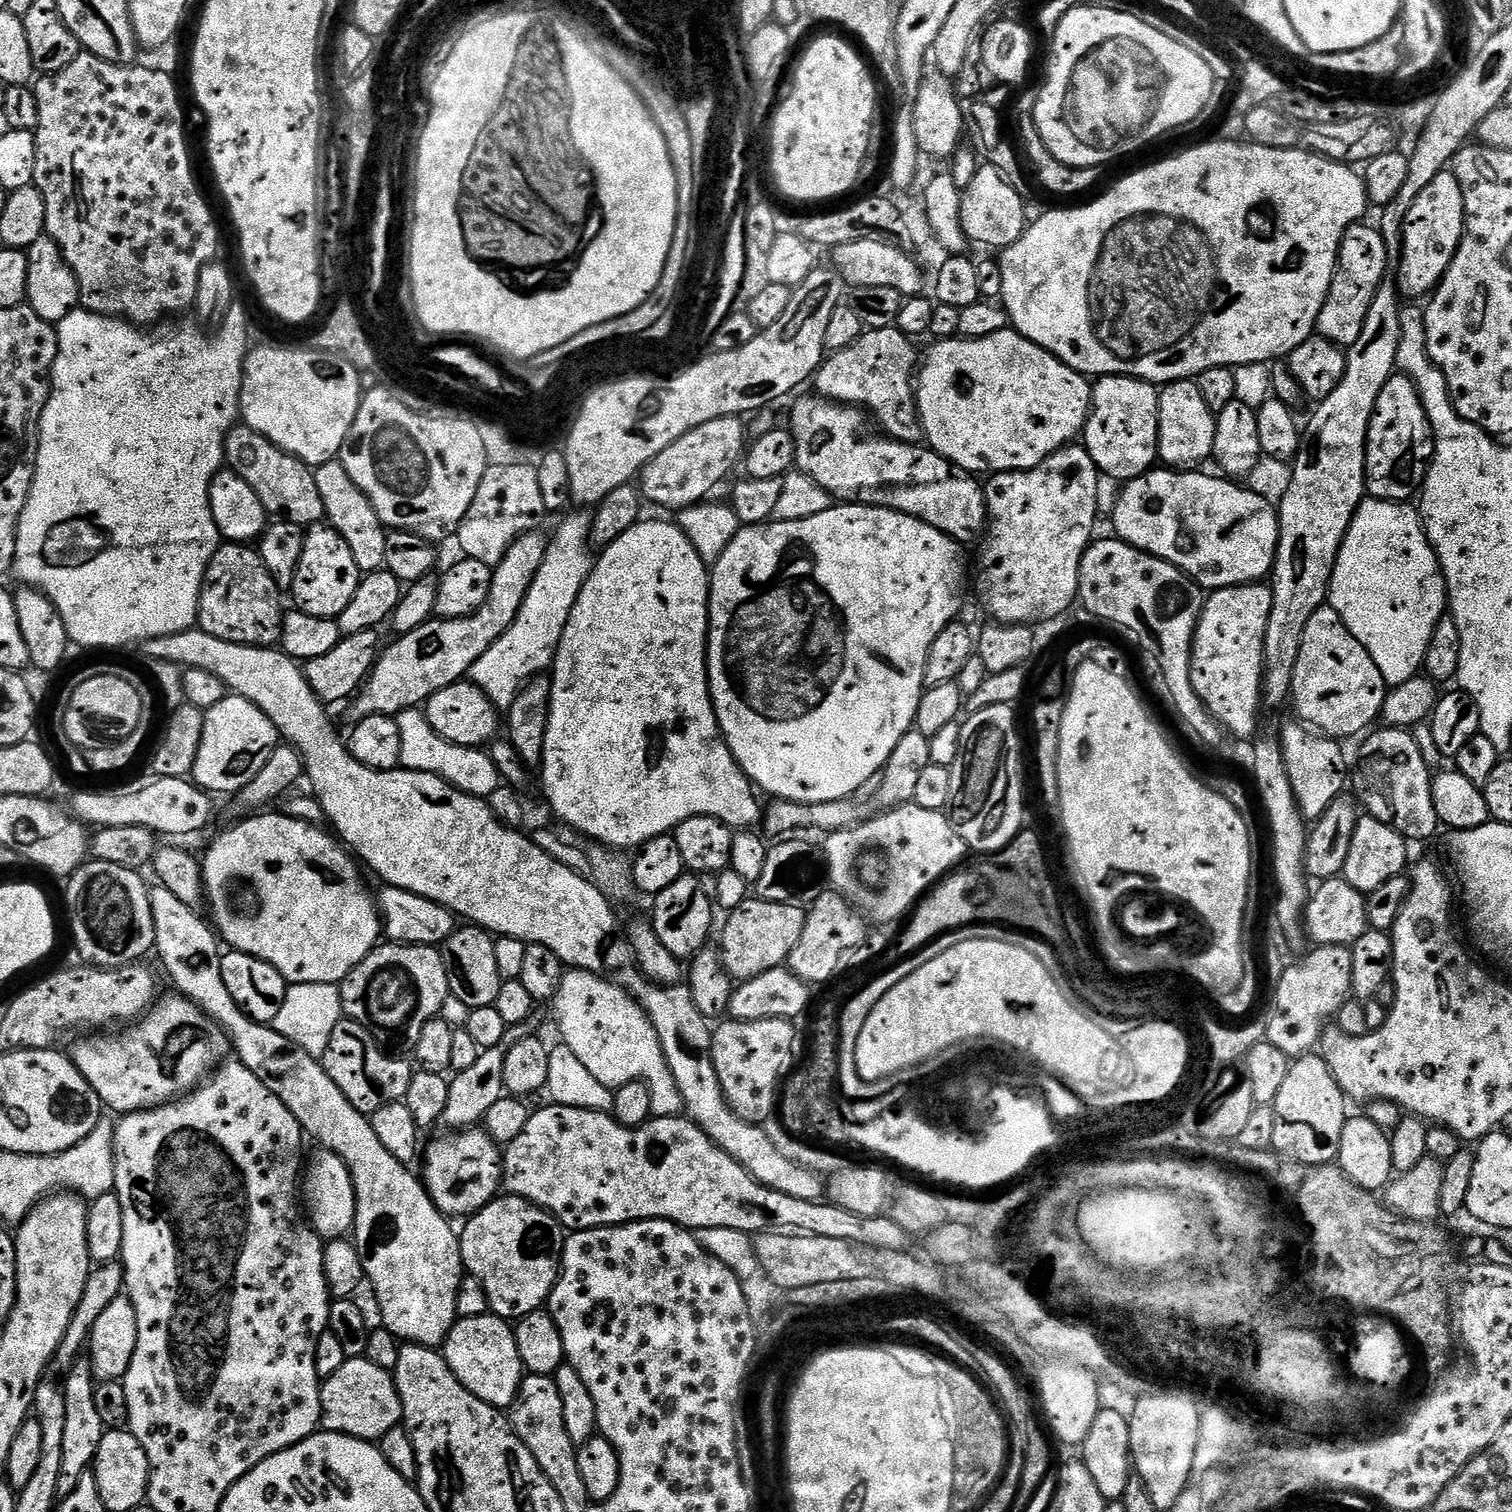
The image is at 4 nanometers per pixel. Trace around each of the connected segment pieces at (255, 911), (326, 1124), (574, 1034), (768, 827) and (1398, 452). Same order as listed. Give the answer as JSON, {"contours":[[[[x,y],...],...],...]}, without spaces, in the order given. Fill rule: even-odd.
{"contours":[[[[252,814],[249,820],[228,828],[208,848],[208,853],[202,856],[202,871],[204,873],[204,894],[207,907],[212,907],[211,923],[218,933],[219,939],[229,949],[245,952],[278,970],[282,978],[288,981],[289,985],[304,983],[328,983],[339,985],[366,958],[371,954],[373,948],[377,947],[382,940],[382,925],[380,922],[380,910],[377,901],[368,893],[364,885],[364,876],[361,865],[350,855],[349,849],[335,835],[323,832],[323,827],[307,824],[301,820],[295,820],[283,814],[277,816],[260,816],[264,814]]],[[[156,886],[149,891],[148,897],[150,898],[150,910],[154,914],[154,938],[156,939],[154,952],[155,955],[160,955],[160,960],[164,963],[164,968],[168,971],[168,976],[172,979],[173,986],[176,987],[173,989],[175,989],[179,995],[184,996],[190,1002],[194,1002],[198,1005],[199,1008],[227,1034],[228,1042],[235,1059],[245,1064],[254,1074],[258,1074],[258,1078],[262,1078],[264,1085],[281,1100],[288,1110],[290,1110],[290,1114],[294,1114],[294,1118],[299,1122],[305,1133],[307,1133],[311,1139],[313,1136],[313,1138],[320,1143],[317,1145],[319,1145],[321,1149],[336,1152],[339,1156],[343,1156],[344,1161],[347,1162],[348,1169],[352,1175],[352,1181],[354,1182],[354,1190],[356,1191],[356,1227],[354,1229],[354,1243],[356,1252],[364,1262],[364,1275],[367,1283],[369,1285],[372,1283],[372,1288],[376,1291],[376,1304],[380,1307],[379,1323],[383,1325],[383,1327],[390,1329],[392,1333],[396,1335],[397,1340],[401,1342],[421,1344],[427,1348],[439,1349],[444,1341],[447,1340],[450,1330],[455,1326],[458,1319],[456,1314],[458,1286],[462,1286],[466,1275],[464,1259],[460,1253],[460,1237],[456,1236],[452,1231],[449,1224],[449,1217],[436,1209],[434,1202],[430,1198],[428,1189],[424,1187],[423,1179],[421,1179],[417,1173],[415,1176],[415,1174],[411,1172],[413,1169],[409,1167],[409,1165],[398,1162],[398,1158],[394,1158],[394,1154],[390,1154],[390,1150],[386,1150],[386,1146],[382,1146],[381,1140],[378,1139],[378,1134],[374,1134],[374,1126],[372,1125],[371,1119],[369,1119],[365,1113],[359,1112],[358,1109],[348,1101],[346,1094],[342,1094],[342,1090],[338,1090],[338,1086],[334,1086],[330,1074],[326,1074],[323,1063],[321,1063],[317,1057],[308,1054],[304,1048],[300,1048],[296,1045],[290,1038],[283,1037],[274,1027],[254,1022],[238,1006],[238,1002],[234,1002],[234,997],[230,994],[230,990],[226,990],[226,982],[222,982],[222,962],[220,961],[222,944],[218,939],[217,933],[214,931],[213,925],[209,923],[205,917],[204,921],[203,918],[199,916],[201,913],[197,911],[197,909],[186,906],[186,902],[180,901],[175,894],[170,894],[170,890]]],[[[565,971],[554,1007],[556,1024],[560,1027],[559,1039],[574,1050],[578,1062],[582,1062],[598,1082],[613,1090],[623,1084],[643,1082],[654,1094],[677,1095],[676,1083],[650,1018],[641,1010],[640,1003],[618,985],[593,972]]],[[[915,730],[907,732],[894,746],[894,754],[890,754],[887,764],[882,769],[879,777],[880,785],[876,788],[876,796],[868,800],[868,804],[861,798],[849,798],[846,800],[835,800],[834,802],[818,802],[817,804],[803,804],[793,800],[769,799],[762,812],[762,828],[769,837],[783,837],[785,834],[792,834],[795,828],[817,828],[823,834],[831,834],[838,830],[852,828],[864,820],[870,820],[880,812],[888,812],[903,804],[911,804],[914,801],[914,790],[918,787],[918,781],[926,766],[930,766],[930,738],[926,734]],[[765,828],[765,829],[764,829]],[[768,832],[769,833],[768,833]],[[786,832],[786,833],[783,833]]],[[[1393,374],[1386,382],[1386,386],[1382,386],[1382,394],[1378,394],[1378,402],[1374,406],[1374,414],[1370,418],[1368,427],[1366,470],[1364,471],[1367,495],[1378,500],[1411,501],[1419,493],[1424,475],[1428,472],[1428,464],[1432,461],[1432,446],[1432,427],[1420,401],[1418,390],[1408,377]]]]}

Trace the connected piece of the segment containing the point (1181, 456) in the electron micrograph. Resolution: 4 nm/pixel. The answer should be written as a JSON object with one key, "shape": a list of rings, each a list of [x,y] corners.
{"shape":[[[1195,379],[1175,380],[1173,384],[1163,385],[1159,389],[1158,402],[1158,456],[1165,460],[1172,470],[1192,470],[1204,459],[1209,459],[1214,450],[1214,434],[1216,433],[1216,416],[1206,406],[1202,393],[1198,391]]]}

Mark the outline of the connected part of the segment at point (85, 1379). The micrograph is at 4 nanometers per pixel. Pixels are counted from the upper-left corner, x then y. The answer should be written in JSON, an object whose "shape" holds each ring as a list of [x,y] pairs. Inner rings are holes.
{"shape":[[[77,1359],[76,1363],[64,1379],[66,1390],[66,1431],[62,1442],[62,1474],[58,1474],[58,1497],[69,1496],[78,1486],[83,1476],[89,1475],[90,1469],[95,1465],[98,1446],[102,1446],[105,1426],[98,1415],[94,1403],[94,1390],[97,1381],[92,1375],[92,1366],[87,1359]]]}

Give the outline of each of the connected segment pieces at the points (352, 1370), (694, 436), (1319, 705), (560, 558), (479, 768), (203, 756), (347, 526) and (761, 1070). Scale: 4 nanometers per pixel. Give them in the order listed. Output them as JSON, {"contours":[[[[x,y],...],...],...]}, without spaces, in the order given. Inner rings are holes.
{"contours":[[[[349,1358],[320,1386],[320,1428],[359,1440],[379,1442],[390,1430],[401,1427],[404,1407],[393,1373],[374,1366],[367,1358]]],[[[719,416],[710,422],[706,422],[697,428],[691,428],[678,442],[666,446],[662,454],[654,457],[650,463],[642,470],[642,496],[645,501],[657,504],[660,508],[676,508],[683,510],[695,504],[707,501],[708,496],[728,475],[732,472],[732,467],[741,463],[746,451],[746,439],[744,440],[745,421],[738,416]]],[[[1330,606],[1314,610],[1300,639],[1298,666],[1294,666],[1290,704],[1296,707],[1297,714],[1301,716],[1297,717],[1329,738],[1356,736],[1359,732],[1364,734],[1380,720],[1380,711],[1389,691],[1389,685],[1382,678],[1382,670],[1378,670],[1378,666],[1374,666],[1374,658],[1366,654],[1366,646],[1362,646],[1362,642],[1358,642],[1358,638],[1346,630],[1346,622],[1338,618],[1338,610]]],[[[584,510],[576,511],[580,512],[573,516],[565,515],[556,533],[550,536],[542,566],[538,566],[538,574],[534,582],[530,582],[522,610],[518,610],[514,622],[510,622],[510,630],[506,630],[506,634],[502,634],[502,638],[498,638],[498,642],[494,642],[494,646],[490,646],[490,650],[474,662],[469,672],[469,681],[481,688],[497,709],[509,709],[527,681],[551,669],[558,642],[562,642],[562,630],[566,630],[566,622],[570,618],[570,610],[574,610],[574,602],[578,602],[578,594],[592,573],[592,516]]],[[[407,708],[395,716],[398,734],[402,738],[400,767],[415,772],[429,772],[440,776],[447,784],[452,784],[471,796],[487,798],[494,790],[502,787],[502,777],[498,766],[494,766],[491,755],[480,748],[467,748],[444,740],[430,726],[420,708]]],[[[229,694],[218,706],[204,714],[202,746],[198,746],[198,758],[192,767],[191,779],[209,794],[232,792],[238,794],[266,766],[282,737],[274,722],[246,698]]],[[[339,459],[315,465],[314,483],[318,485],[327,523],[338,530],[342,538],[346,538],[346,546],[350,546],[350,554],[354,554],[354,562],[358,562],[361,573],[381,571],[386,562],[386,538],[389,529],[378,518],[370,498],[366,498],[366,494],[358,490],[354,478],[346,474],[346,466],[342,466]]],[[[725,1019],[721,1028],[712,1033],[712,1061],[718,1074],[718,1082],[724,1091],[728,1105],[742,1118],[751,1124],[763,1125],[778,1108],[778,1097],[782,1085],[797,1067],[796,1055],[800,1052],[800,1040],[796,1037],[796,1024],[790,1020],[734,1020]]]]}

